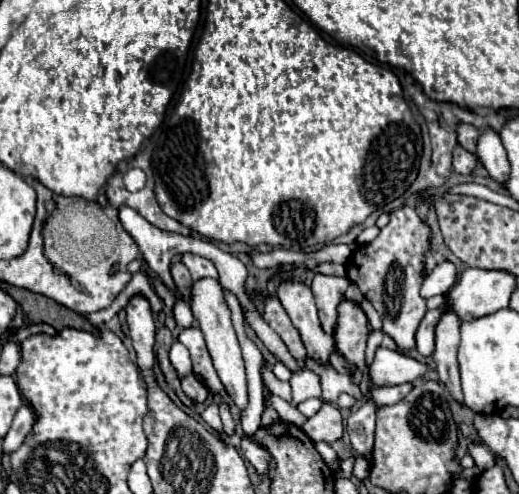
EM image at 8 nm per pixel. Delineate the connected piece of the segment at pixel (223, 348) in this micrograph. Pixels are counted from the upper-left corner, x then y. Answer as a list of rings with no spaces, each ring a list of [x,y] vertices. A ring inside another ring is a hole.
[[[199,278],[191,284],[189,292],[191,292],[191,312],[193,312],[195,320],[199,322],[199,328],[207,340],[209,354],[211,354],[215,370],[227,390],[227,396],[235,402],[235,406],[241,412],[245,412],[245,408],[249,404],[247,374],[245,374],[245,364],[243,364],[243,356],[241,356],[241,346],[239,346],[237,334],[235,334],[235,328],[231,322],[231,310],[225,302],[225,288],[215,278]]]

